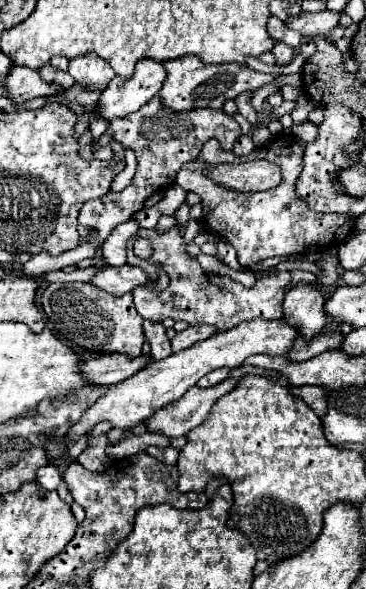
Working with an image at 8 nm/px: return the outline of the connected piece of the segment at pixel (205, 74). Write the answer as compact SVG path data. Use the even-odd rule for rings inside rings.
M183 56L183 58L175 58L165 62L165 70L167 70L167 80L163 84L163 88L159 90L163 104L169 106L169 110L173 112L187 112L193 108L221 108L225 104L225 100L235 98L237 94L245 92L245 90L257 90L263 84L271 82L271 84L279 84L281 86L293 86L293 88L301 88L301 74L263 74L263 72L255 72L251 68L247 68L245 64L205 64L201 62L197 56Z

